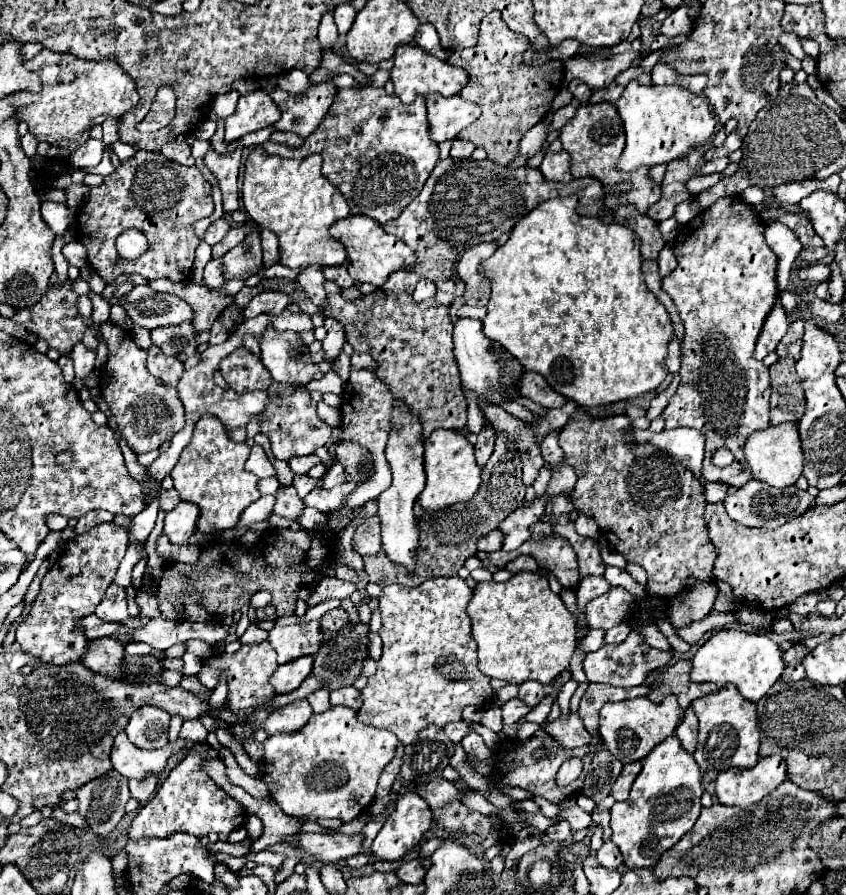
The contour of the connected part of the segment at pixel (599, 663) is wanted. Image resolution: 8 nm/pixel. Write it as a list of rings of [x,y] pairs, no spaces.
[[[631,632],[623,644],[603,644],[599,650],[587,654],[583,660],[583,670],[585,670],[589,682],[631,688],[631,686],[641,686],[651,672],[667,666],[671,656],[673,654],[669,654],[669,652],[661,652],[657,648],[651,648],[639,632]]]

